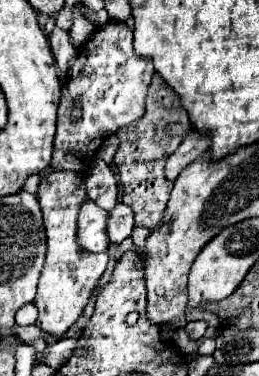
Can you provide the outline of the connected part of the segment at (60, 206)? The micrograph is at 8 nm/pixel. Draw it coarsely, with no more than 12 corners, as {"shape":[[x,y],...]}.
{"shape":[[51,171],[39,203],[47,259],[35,325],[61,339],[109,261],[83,253],[85,181]]}

